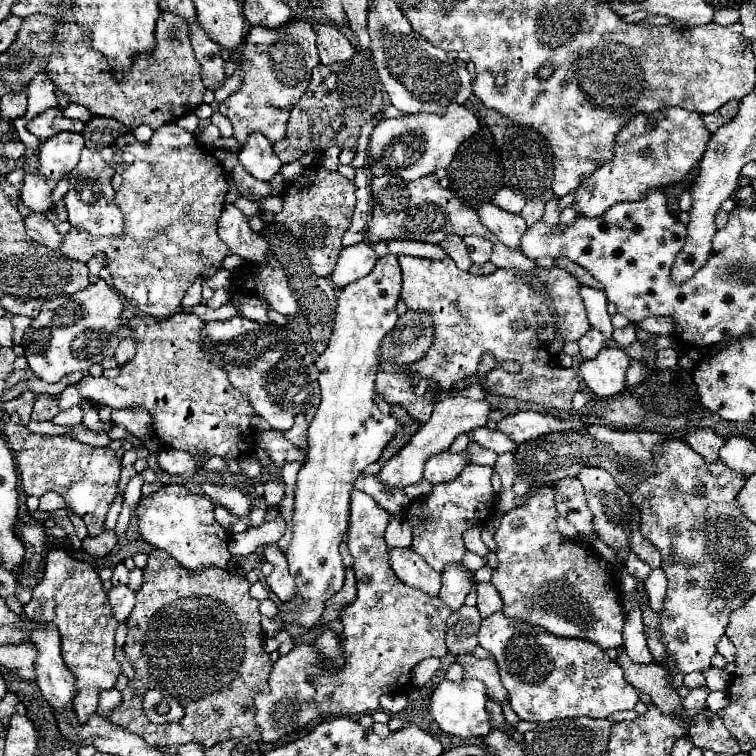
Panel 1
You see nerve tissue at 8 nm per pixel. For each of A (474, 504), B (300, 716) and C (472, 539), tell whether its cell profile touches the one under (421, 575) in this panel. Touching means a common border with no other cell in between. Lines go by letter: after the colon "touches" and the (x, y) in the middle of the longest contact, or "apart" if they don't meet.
A: touches (424, 560)
B: touches (404, 582)
C: apart

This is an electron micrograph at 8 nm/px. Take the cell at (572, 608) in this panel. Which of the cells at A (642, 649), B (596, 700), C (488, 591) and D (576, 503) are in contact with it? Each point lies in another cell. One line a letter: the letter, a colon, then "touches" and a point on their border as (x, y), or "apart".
A: touches (622, 633)
B: touches (551, 632)
C: touches (499, 594)
D: touches (553, 500)

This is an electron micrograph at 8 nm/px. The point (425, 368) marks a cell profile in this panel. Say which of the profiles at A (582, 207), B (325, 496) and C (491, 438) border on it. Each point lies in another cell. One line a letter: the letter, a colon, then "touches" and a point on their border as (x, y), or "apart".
A: apart
B: touches (402, 276)
C: apart

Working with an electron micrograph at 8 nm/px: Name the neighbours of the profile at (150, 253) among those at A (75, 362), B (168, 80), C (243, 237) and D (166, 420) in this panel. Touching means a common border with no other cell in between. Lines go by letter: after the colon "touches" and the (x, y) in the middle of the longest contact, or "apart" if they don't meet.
A: touches (119, 294)
B: touches (165, 124)
C: touches (217, 231)
D: touches (159, 318)

